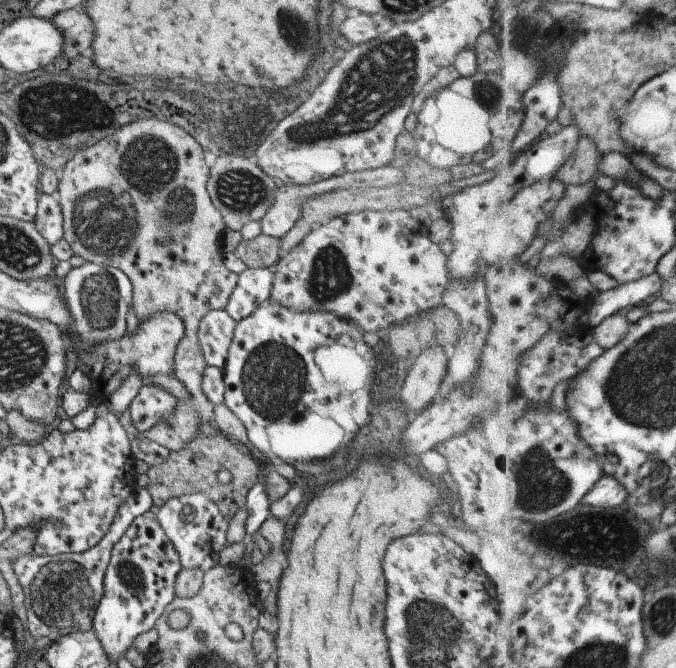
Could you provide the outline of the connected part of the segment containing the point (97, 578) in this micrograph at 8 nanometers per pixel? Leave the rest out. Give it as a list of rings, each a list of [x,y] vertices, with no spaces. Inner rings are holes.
[[[136,487],[133,494],[121,506],[117,518],[110,525],[102,540],[83,553],[61,555],[21,556],[13,562],[13,569],[22,585],[27,608],[25,626],[33,637],[43,642],[56,642],[72,631],[89,630],[98,603],[103,597],[105,572],[111,559],[112,547],[124,536],[133,520],[154,508],[147,488]]]

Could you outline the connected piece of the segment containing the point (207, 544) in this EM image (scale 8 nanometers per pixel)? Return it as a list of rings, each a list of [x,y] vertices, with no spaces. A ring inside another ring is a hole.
[[[192,493],[174,497],[161,507],[154,508],[154,512],[158,523],[176,547],[184,569],[200,569],[206,573],[219,564],[219,554],[229,543],[227,533],[231,526],[230,520],[208,496],[204,493]]]

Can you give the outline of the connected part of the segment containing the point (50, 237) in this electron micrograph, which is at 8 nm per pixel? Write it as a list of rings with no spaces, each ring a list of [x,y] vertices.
[[[55,194],[38,199],[34,224],[51,245],[63,238],[63,212]]]

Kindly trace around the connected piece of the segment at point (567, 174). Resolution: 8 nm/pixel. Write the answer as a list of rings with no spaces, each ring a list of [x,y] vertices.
[[[582,135],[575,155],[562,167],[556,178],[560,178],[566,186],[588,184],[595,180],[601,158],[596,141],[591,136]]]

